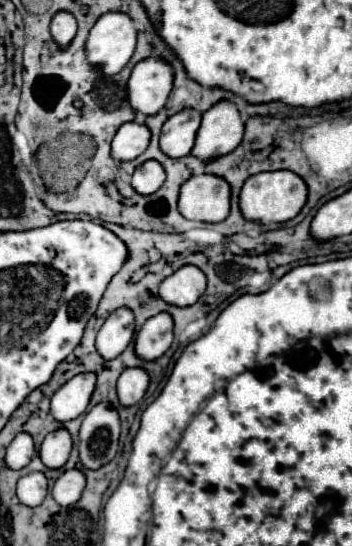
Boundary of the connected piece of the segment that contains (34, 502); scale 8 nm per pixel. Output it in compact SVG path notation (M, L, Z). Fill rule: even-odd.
M29 473L17 483L17 497L27 507L37 507L47 495L47 479L43 473Z

